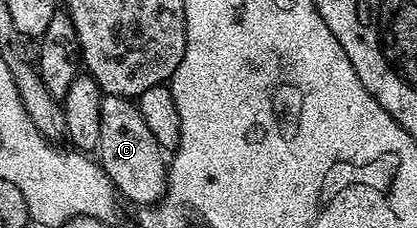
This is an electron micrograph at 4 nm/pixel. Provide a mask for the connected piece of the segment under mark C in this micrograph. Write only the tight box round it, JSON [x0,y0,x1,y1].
[98,94,168,208]

